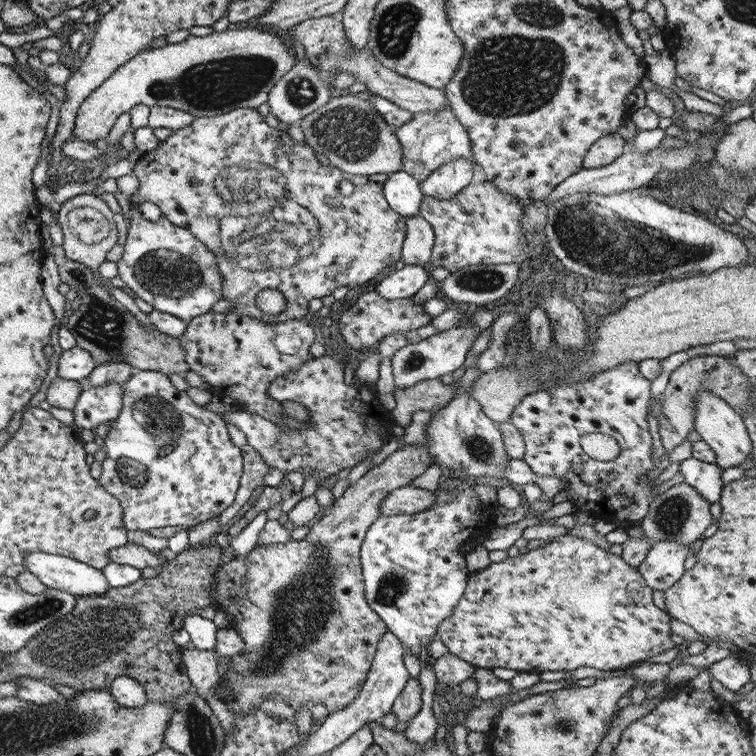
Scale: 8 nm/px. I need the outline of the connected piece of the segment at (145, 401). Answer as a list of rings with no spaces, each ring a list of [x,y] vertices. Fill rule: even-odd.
[[[135,371],[122,387],[122,400],[120,414],[100,442],[105,448],[106,458],[101,464],[99,483],[119,501],[126,531],[145,532],[178,526],[188,530],[205,521],[220,518],[221,512],[235,502],[243,472],[242,449],[230,439],[226,421],[220,414],[194,403],[186,391],[176,389],[170,377],[162,371]],[[138,430],[148,434],[150,446],[144,446],[144,434],[140,434],[142,446],[136,446]]]

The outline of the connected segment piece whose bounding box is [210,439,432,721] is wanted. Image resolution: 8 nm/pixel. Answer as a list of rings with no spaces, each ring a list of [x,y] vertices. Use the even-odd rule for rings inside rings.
[[[430,440],[397,449],[350,485],[342,498],[335,500],[330,508],[323,510],[311,524],[312,528],[305,540],[268,546],[260,546],[258,542],[254,546],[255,550],[246,557],[234,556],[213,576],[217,586],[210,592],[211,602],[227,612],[231,617],[229,627],[236,630],[245,643],[242,654],[230,656],[228,670],[223,672],[222,686],[218,684],[214,692],[230,710],[246,715],[252,707],[258,707],[274,717],[292,721],[301,704],[309,710],[314,704],[323,704],[329,712],[342,712],[346,705],[358,697],[374,661],[379,641],[388,630],[367,603],[360,546],[372,524],[381,517],[383,499],[394,490],[410,485],[431,464]],[[274,696],[278,696],[274,704],[261,704],[263,700],[272,700]]]

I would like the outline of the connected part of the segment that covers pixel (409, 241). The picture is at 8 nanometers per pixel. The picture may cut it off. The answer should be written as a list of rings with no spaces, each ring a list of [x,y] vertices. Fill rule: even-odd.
[[[420,214],[403,218],[406,223],[401,257],[405,264],[425,267],[430,263],[435,239],[434,230]]]

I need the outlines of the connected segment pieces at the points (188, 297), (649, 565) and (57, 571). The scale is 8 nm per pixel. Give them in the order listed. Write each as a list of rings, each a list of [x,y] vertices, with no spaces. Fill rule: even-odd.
[[[138,203],[131,205],[130,227],[124,254],[117,261],[118,276],[140,299],[145,300],[160,312],[172,313],[187,322],[195,319],[196,316],[210,312],[210,308],[223,299],[221,291],[224,285],[224,278],[220,274],[214,254],[187,228],[172,224],[164,215],[161,215],[157,222],[144,219],[138,207]]]
[[[653,541],[645,560],[637,567],[644,582],[665,592],[687,572],[684,568],[691,549],[675,541]]]
[[[34,552],[25,560],[27,571],[38,577],[47,588],[58,588],[75,597],[102,596],[111,588],[103,570],[66,556]]]

